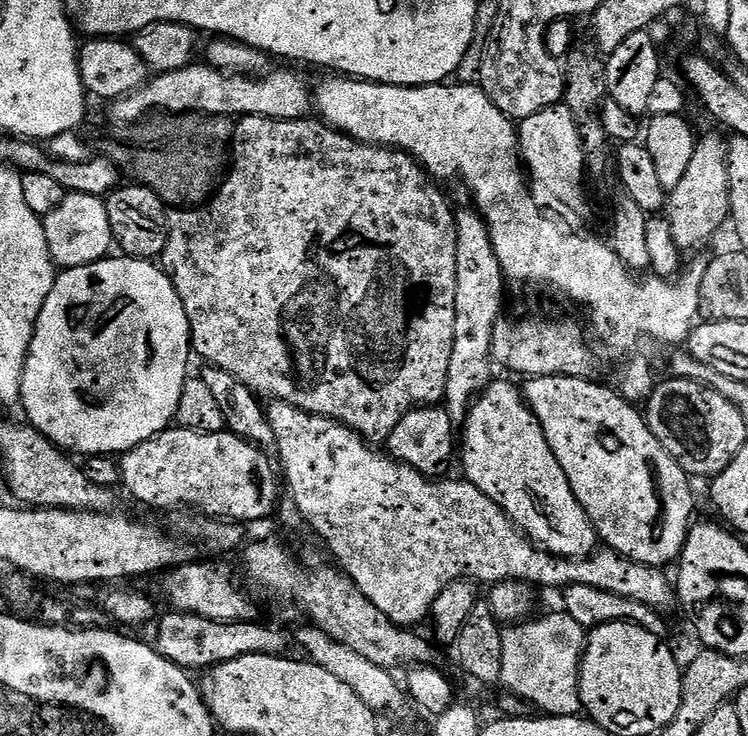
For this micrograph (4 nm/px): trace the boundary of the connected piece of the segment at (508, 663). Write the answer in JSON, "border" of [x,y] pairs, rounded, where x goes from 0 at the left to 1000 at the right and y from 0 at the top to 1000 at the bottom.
{"border":[[[753,829],[715,842],[697,845],[674,859],[668,917],[672,933],[689,946],[697,946],[723,969],[734,973],[771,971],[778,962],[775,897],[781,893],[783,855],[773,851],[773,845]]]}

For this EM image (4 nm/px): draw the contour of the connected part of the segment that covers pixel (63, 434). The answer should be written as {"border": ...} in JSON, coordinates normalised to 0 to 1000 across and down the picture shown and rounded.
{"border":[[[156,346],[156,353],[140,351],[103,364],[84,365],[76,374],[72,389],[67,394],[67,405],[56,416],[51,427],[48,447],[40,465],[40,476],[35,486],[35,497],[29,508],[29,530],[27,542],[29,556],[37,567],[36,575],[51,583],[76,609],[86,610],[92,617],[108,614],[108,621],[150,620],[174,613],[179,606],[206,595],[213,587],[219,587],[234,572],[238,557],[238,541],[243,541],[243,524],[253,515],[251,484],[257,471],[257,450],[249,432],[249,421],[243,416],[243,405],[230,387],[218,363],[210,361],[202,352],[176,352],[175,348]]]}

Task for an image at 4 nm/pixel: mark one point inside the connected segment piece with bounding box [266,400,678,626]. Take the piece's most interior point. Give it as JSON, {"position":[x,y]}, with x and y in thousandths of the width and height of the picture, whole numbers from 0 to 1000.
{"position":[537,730]}

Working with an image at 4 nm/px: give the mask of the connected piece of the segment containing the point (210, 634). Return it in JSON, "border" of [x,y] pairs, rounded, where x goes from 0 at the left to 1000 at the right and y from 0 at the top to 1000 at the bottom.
{"border":[[[226,830],[210,844],[209,870],[206,879],[210,886],[222,893],[225,898],[233,899],[241,908],[258,910],[257,908],[269,908],[275,910],[281,906],[289,906],[299,898],[310,898],[313,894],[324,891],[338,891],[350,889],[352,891],[373,891],[382,886],[385,878],[381,864],[356,851],[348,849],[344,844],[316,844],[313,846],[294,846],[286,841],[270,840],[269,836],[257,836],[253,832]]]}

